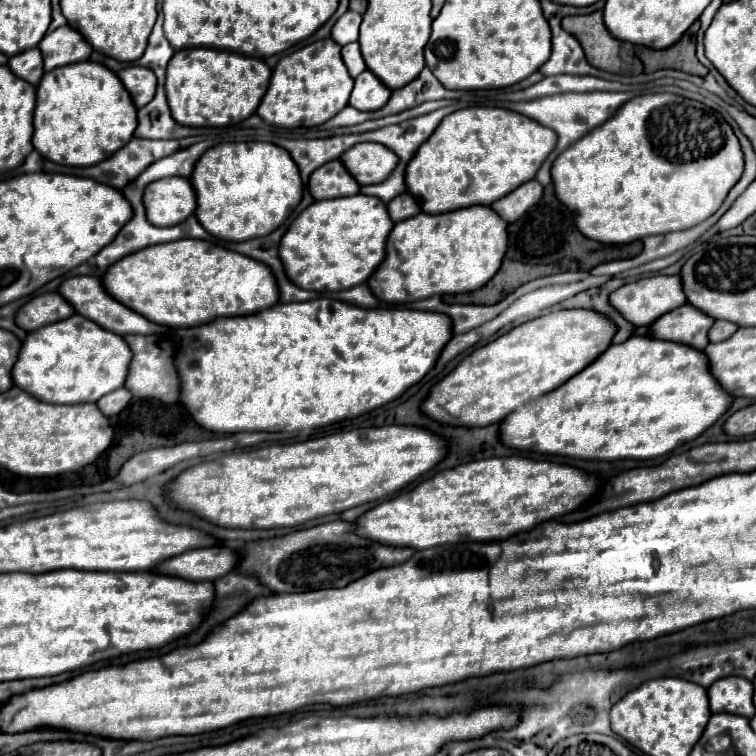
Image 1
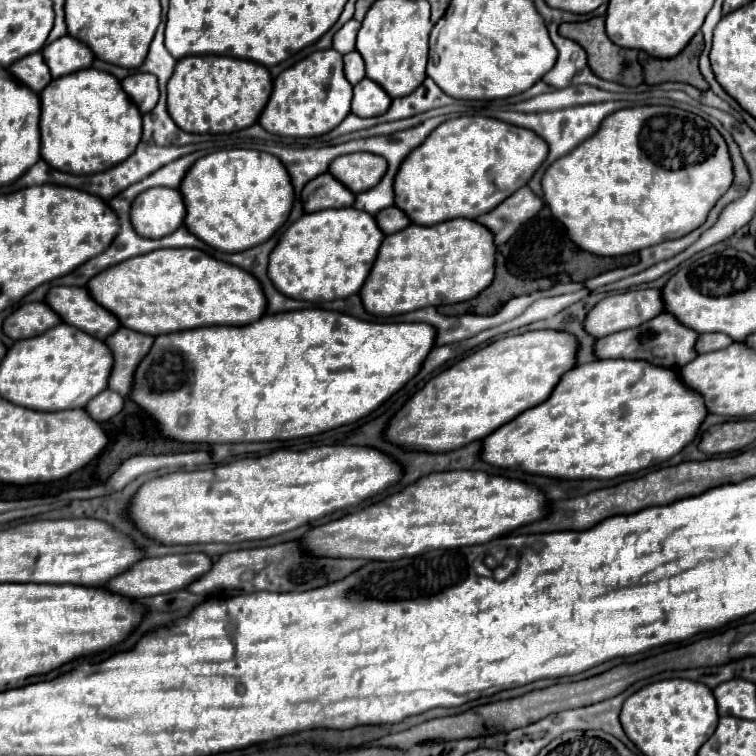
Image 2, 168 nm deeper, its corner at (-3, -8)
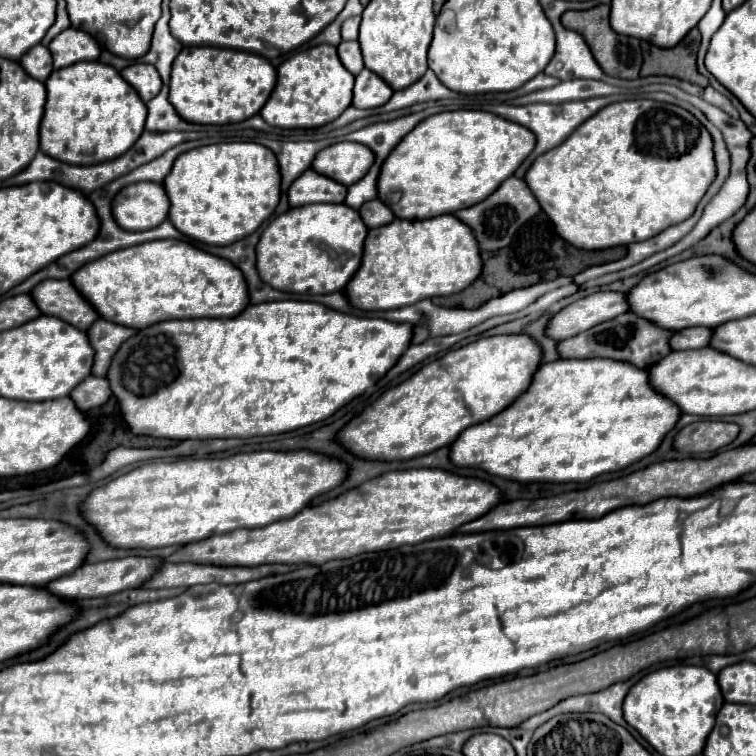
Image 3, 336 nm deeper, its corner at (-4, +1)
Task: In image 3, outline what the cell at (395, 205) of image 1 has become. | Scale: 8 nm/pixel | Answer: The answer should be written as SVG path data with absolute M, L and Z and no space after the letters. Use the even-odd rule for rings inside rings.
M379 198L365 202L365 204L359 208L359 216L361 216L361 220L365 222L367 228L377 228L377 226L381 226L381 224L389 224L389 222L393 222L393 218L395 218L393 212L391 212Z

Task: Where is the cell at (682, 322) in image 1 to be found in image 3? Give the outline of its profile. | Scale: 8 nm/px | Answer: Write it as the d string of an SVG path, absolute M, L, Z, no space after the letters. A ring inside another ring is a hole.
M625 312L623 316L605 320L597 326L589 328L587 332L561 340L557 344L557 354L559 354L559 358L609 358L609 360L617 360L617 362L629 362L629 364L645 370L645 368L651 368L653 364L657 364L657 360L661 360L661 356L667 356L671 352L671 348L669 348L671 334L673 332L649 324L649 320L645 320L645 318Z

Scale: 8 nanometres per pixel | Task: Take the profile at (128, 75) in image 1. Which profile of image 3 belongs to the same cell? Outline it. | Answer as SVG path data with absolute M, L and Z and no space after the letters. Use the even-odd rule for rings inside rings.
M135 62L121 70L121 76L137 90L139 98L147 104L161 90L161 76L153 64Z

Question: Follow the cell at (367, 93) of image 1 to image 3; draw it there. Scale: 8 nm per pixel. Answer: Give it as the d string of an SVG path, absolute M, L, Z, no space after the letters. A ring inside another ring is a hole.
M365 68L355 78L353 106L355 108L377 108L385 104L391 98L391 94L393 90L379 76Z

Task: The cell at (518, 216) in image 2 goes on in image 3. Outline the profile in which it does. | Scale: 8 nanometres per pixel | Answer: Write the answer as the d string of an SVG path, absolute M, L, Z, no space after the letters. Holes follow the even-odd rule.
M515 176L507 178L495 192L493 196L487 196L481 204L475 204L471 208L463 208L453 212L455 218L459 218L463 224L467 224L479 244L481 252L493 252L493 250L501 250L507 248L515 236L515 232L529 222L533 216L539 214L539 204L535 200L535 196L531 194L531 190L527 188L527 184Z

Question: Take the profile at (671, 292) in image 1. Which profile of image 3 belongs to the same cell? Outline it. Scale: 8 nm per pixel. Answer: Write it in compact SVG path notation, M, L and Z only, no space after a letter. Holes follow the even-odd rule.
M595 292L557 312L547 322L545 334L559 342L593 328L603 320L611 320L627 312L627 308L629 306L627 306L625 294L621 292Z

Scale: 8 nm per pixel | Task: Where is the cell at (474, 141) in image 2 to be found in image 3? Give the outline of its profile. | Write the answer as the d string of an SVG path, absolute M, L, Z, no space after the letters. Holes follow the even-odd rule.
M481 110L441 112L425 118L393 148L377 178L377 198L403 220L453 214L493 194L531 150L533 132L501 116Z

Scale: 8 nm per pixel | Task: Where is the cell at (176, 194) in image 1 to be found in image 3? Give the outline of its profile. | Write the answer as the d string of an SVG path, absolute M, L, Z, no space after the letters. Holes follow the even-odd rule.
M137 182L137 184L129 184L125 188L121 188L113 202L111 202L111 210L113 210L113 218L115 222L131 232L137 230L145 230L145 228L155 228L157 224L161 224L163 220L167 220L167 212L169 212L169 200L165 200L165 190L161 188L161 184L155 182Z

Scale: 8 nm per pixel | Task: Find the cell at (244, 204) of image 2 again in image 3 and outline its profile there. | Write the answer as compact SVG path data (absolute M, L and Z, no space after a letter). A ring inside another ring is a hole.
M223 142L183 152L163 180L169 198L169 222L185 236L213 246L233 244L255 232L281 198L277 158L255 142Z

